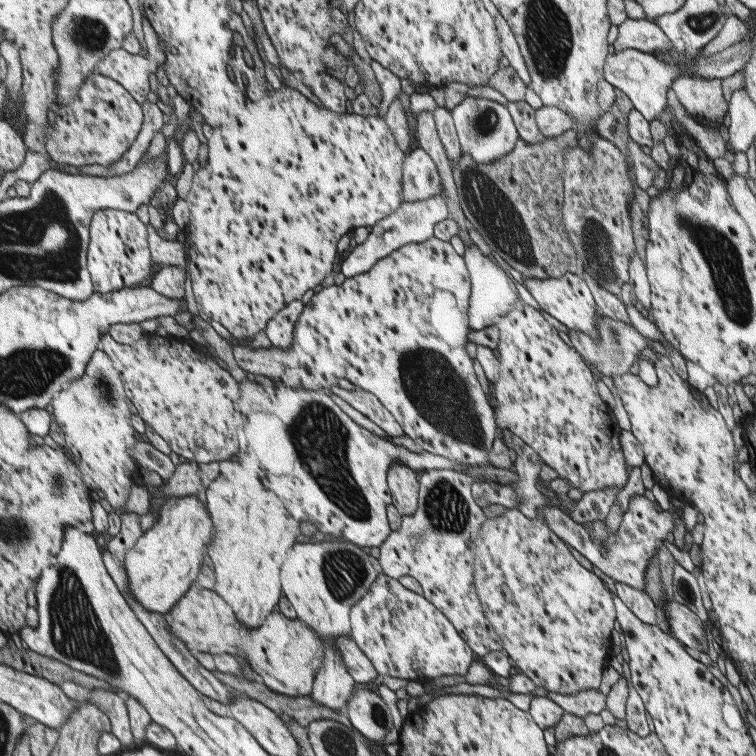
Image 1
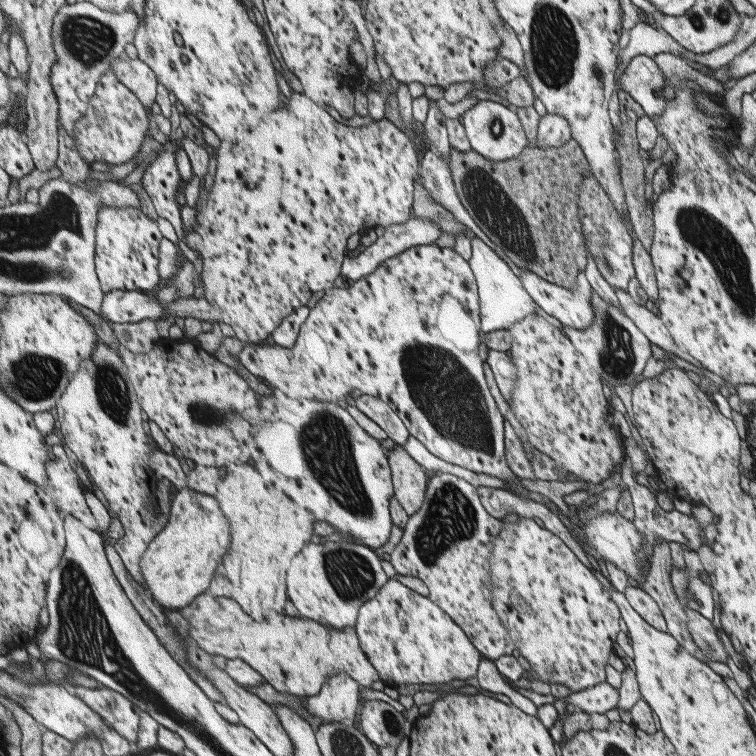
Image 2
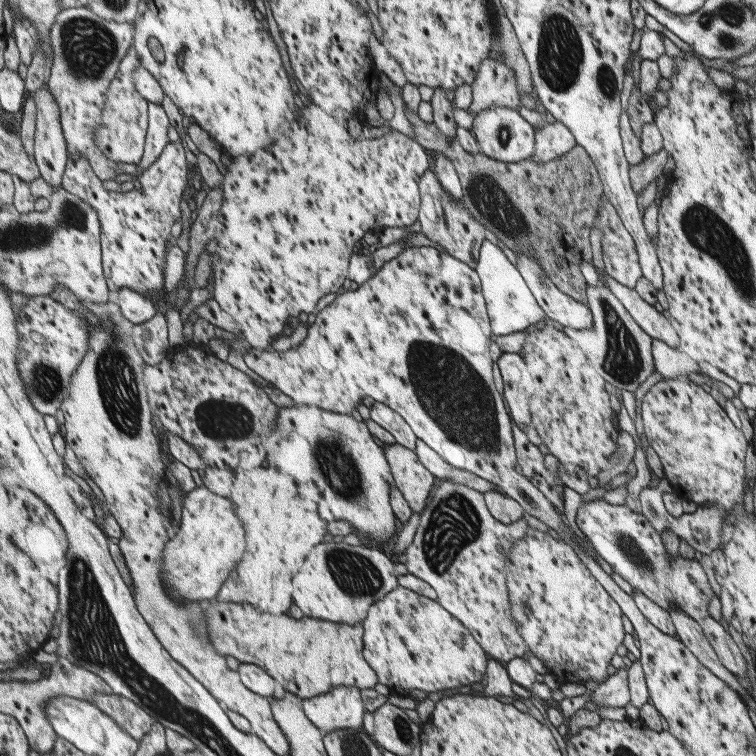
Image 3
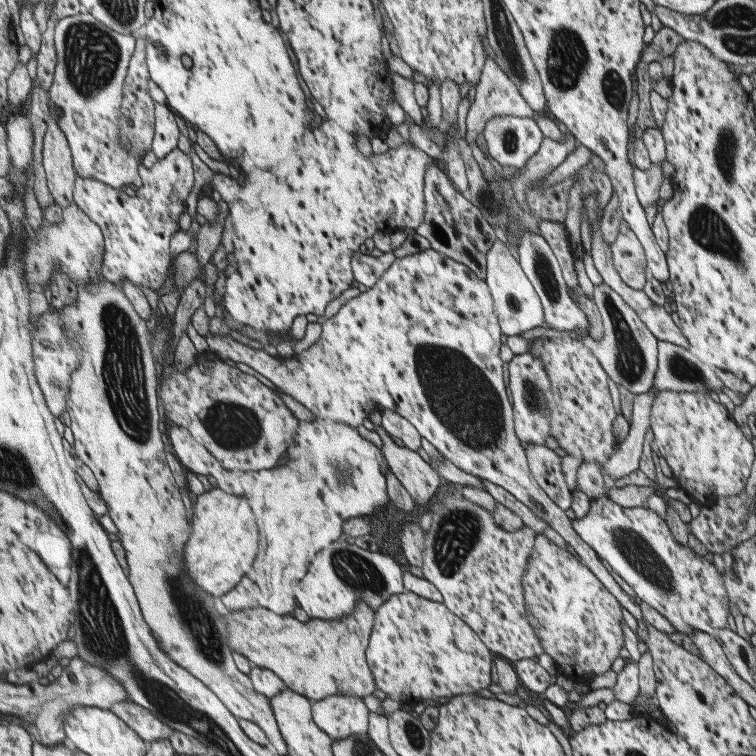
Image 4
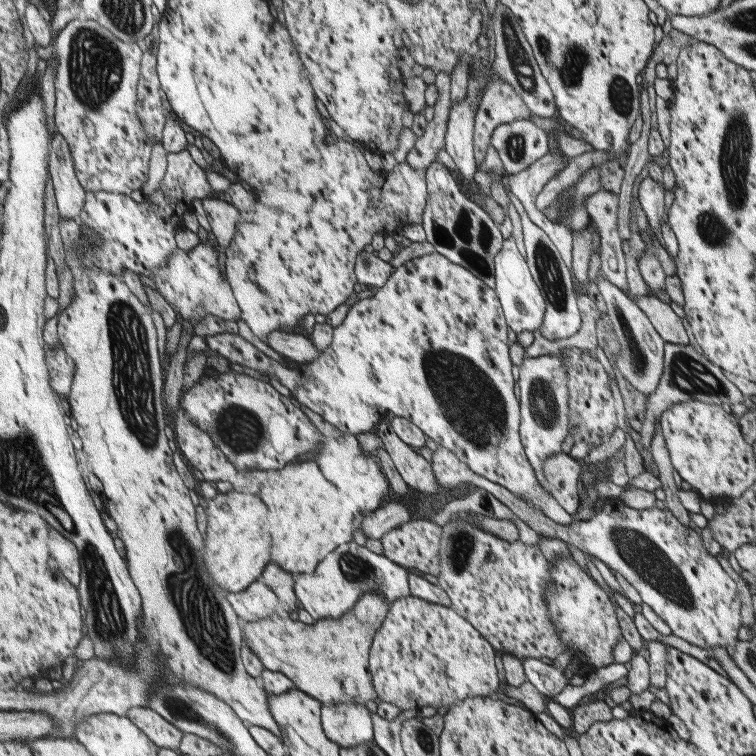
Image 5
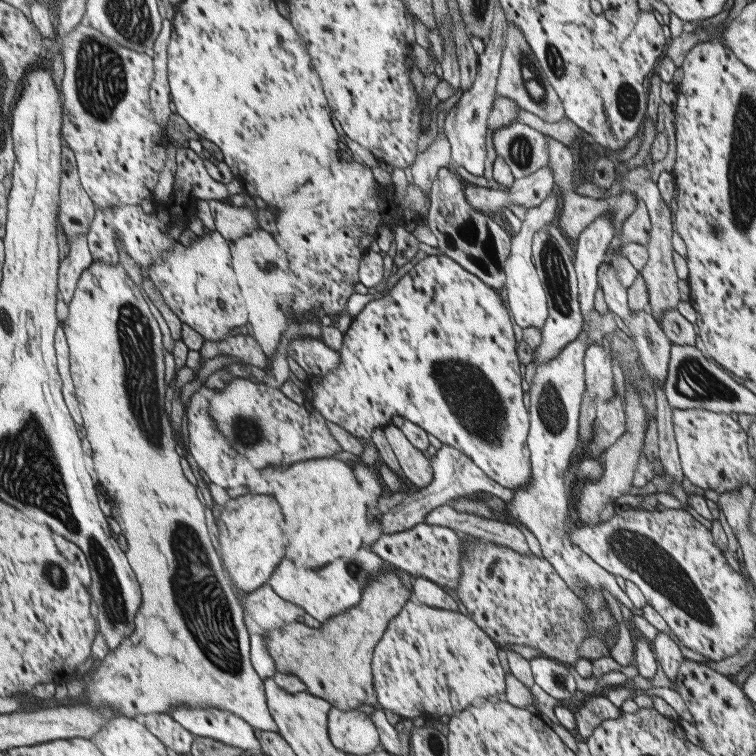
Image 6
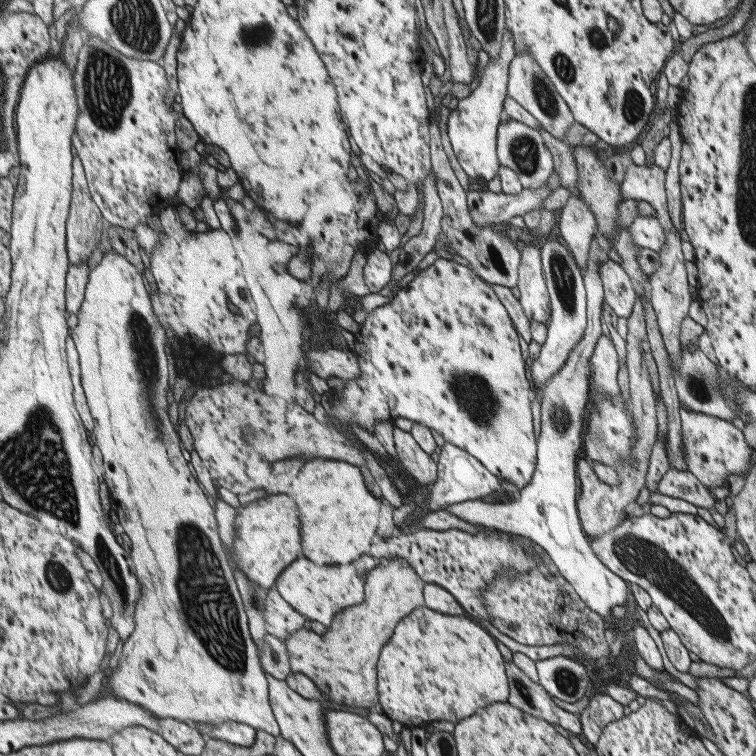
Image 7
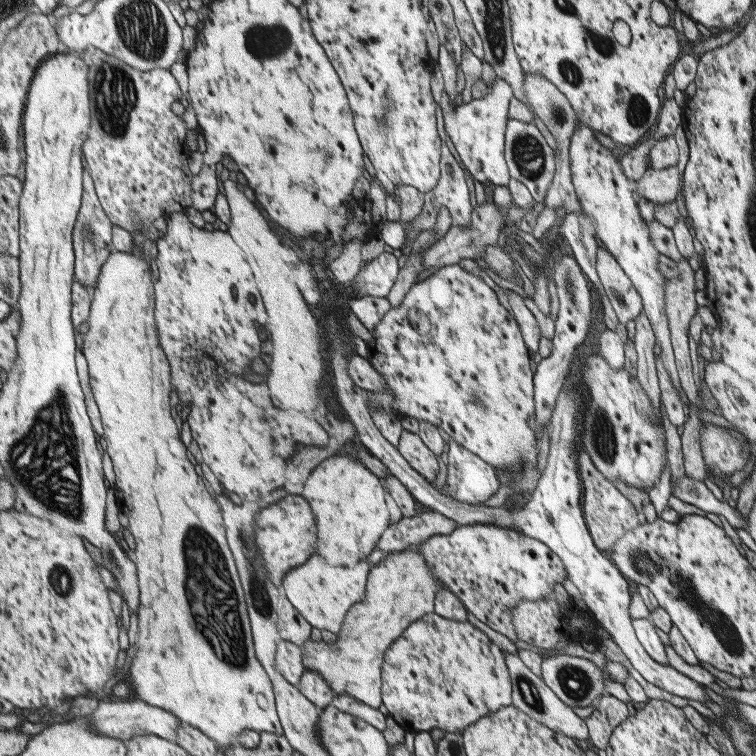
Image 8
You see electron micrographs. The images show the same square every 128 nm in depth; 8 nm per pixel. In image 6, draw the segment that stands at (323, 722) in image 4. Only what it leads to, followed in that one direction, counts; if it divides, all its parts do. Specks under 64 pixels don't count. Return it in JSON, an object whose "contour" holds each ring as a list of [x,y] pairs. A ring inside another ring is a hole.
{"contour":[[[331,708],[326,719],[326,728],[334,747],[346,754],[370,754],[380,741],[377,738],[378,732],[375,732],[371,724],[370,715],[357,708],[347,711]]]}

